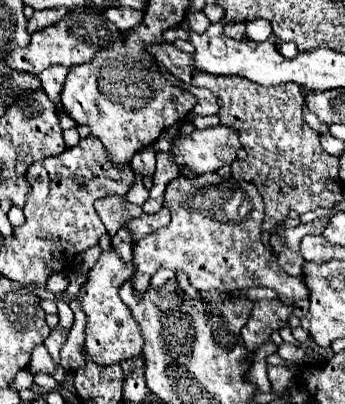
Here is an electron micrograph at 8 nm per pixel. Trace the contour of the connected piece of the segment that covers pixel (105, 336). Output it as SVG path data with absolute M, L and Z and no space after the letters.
M108 249L100 255L98 263L90 269L88 283L78 293L78 299L82 301L82 307L88 315L86 351L88 351L90 359L100 365L122 363L122 361L138 357L142 353L140 327L136 325L132 311L122 303L122 299L118 295L118 289L132 277L132 273L134 273L134 265L122 261L114 249Z

